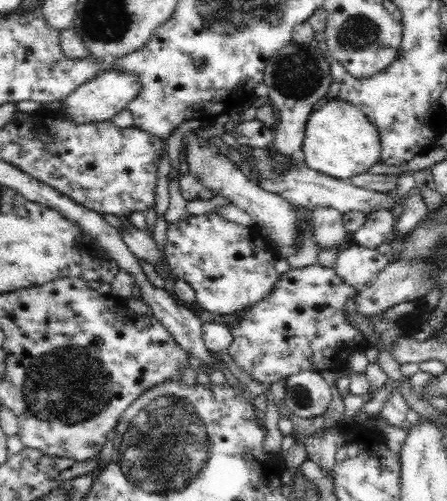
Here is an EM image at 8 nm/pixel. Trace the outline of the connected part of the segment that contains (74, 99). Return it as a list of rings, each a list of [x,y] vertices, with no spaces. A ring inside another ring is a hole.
[[[104,70],[81,83],[80,87],[77,87],[66,99],[62,100],[65,111],[62,111],[61,114],[68,115],[77,123],[100,123],[111,119],[126,108],[132,99],[138,97],[140,89],[142,89],[140,76],[126,70]]]

